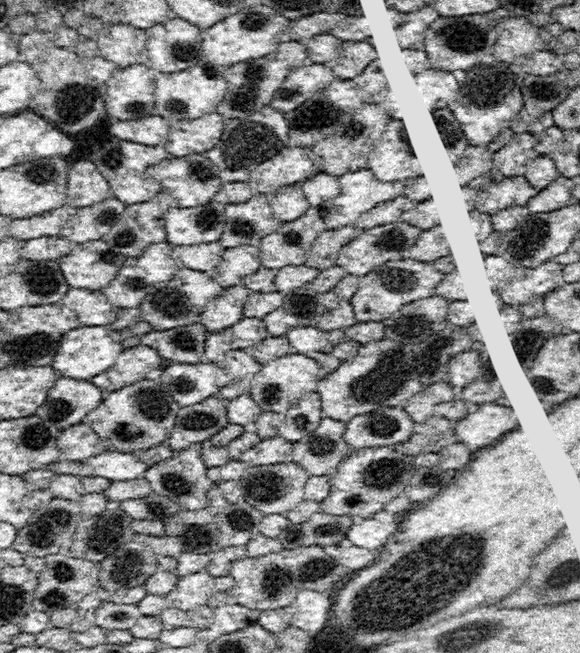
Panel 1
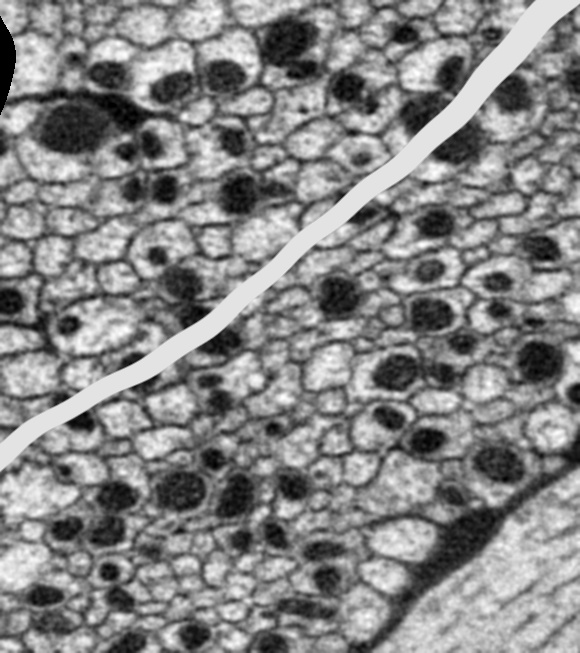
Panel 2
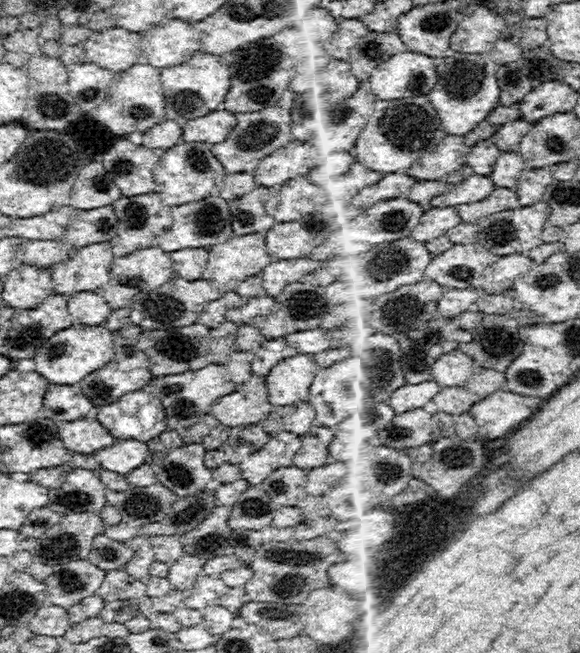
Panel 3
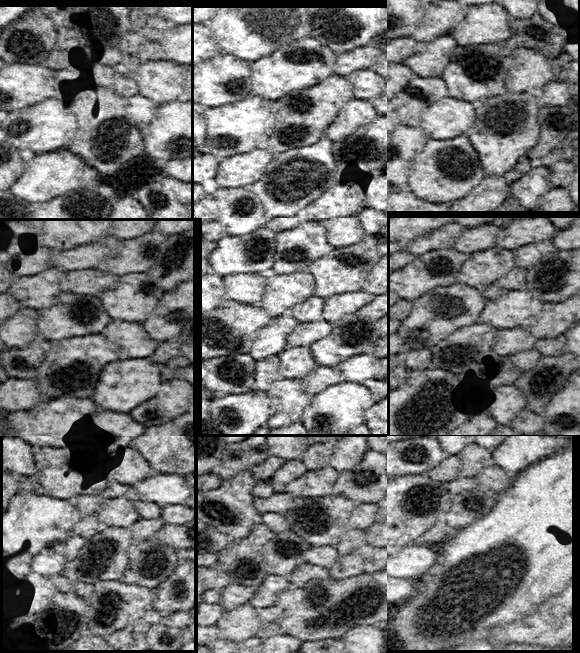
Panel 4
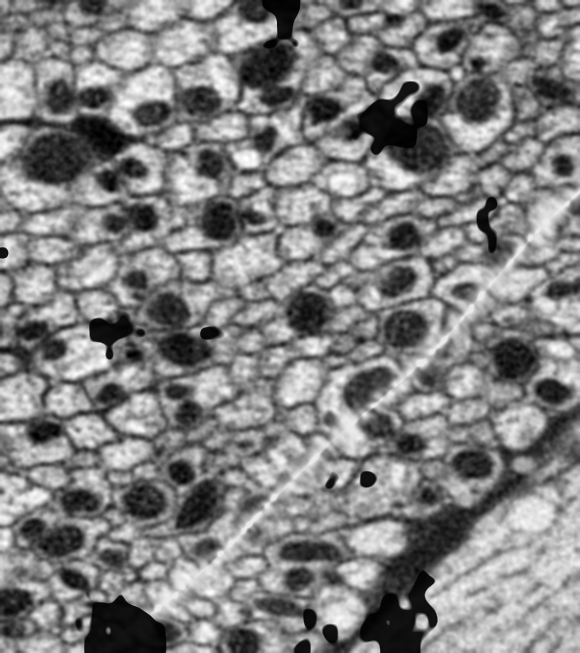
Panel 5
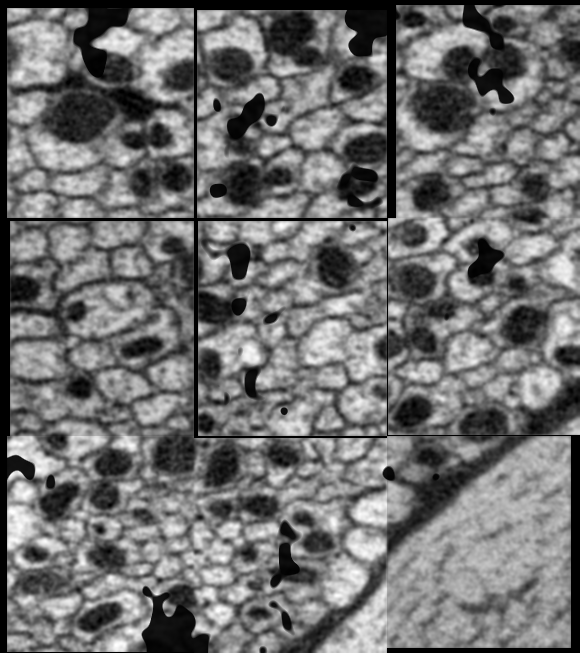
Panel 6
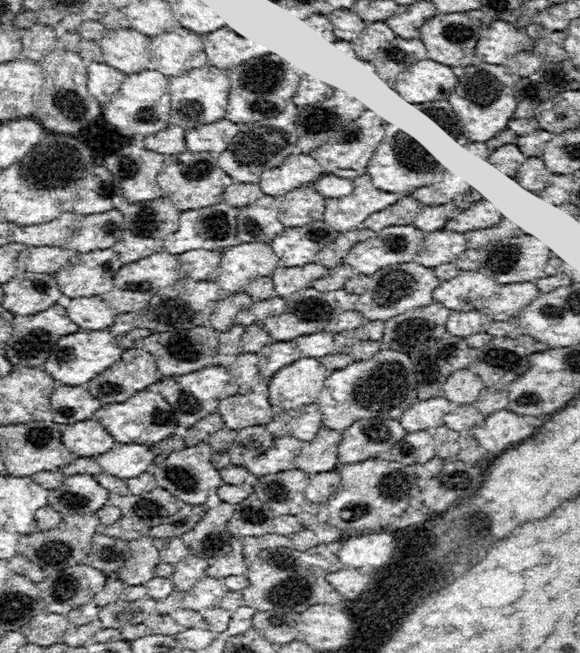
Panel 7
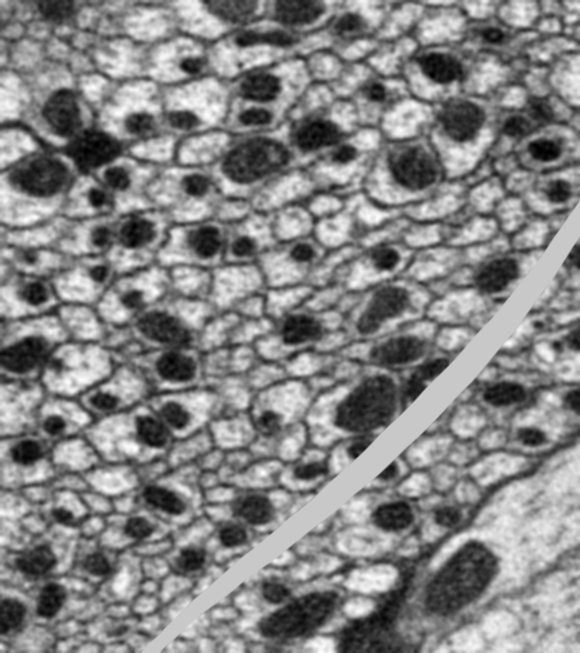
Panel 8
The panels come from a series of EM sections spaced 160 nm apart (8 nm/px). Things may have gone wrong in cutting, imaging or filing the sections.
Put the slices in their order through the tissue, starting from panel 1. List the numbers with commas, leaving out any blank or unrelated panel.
1, 4, 8, 7, 3, 5, 2, 6

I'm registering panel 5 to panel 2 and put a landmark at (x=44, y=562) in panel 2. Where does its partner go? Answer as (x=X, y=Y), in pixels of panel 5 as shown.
(x=7, y=569)

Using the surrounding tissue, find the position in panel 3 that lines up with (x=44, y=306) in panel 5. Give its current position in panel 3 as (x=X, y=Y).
(x=37, y=308)

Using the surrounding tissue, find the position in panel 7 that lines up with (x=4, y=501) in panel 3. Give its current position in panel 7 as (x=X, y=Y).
(x=5, y=503)

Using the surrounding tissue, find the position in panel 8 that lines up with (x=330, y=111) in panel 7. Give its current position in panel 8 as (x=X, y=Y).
(x=326, y=124)

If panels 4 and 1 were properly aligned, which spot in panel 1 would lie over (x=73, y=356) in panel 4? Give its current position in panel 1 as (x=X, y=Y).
(x=29, y=324)

